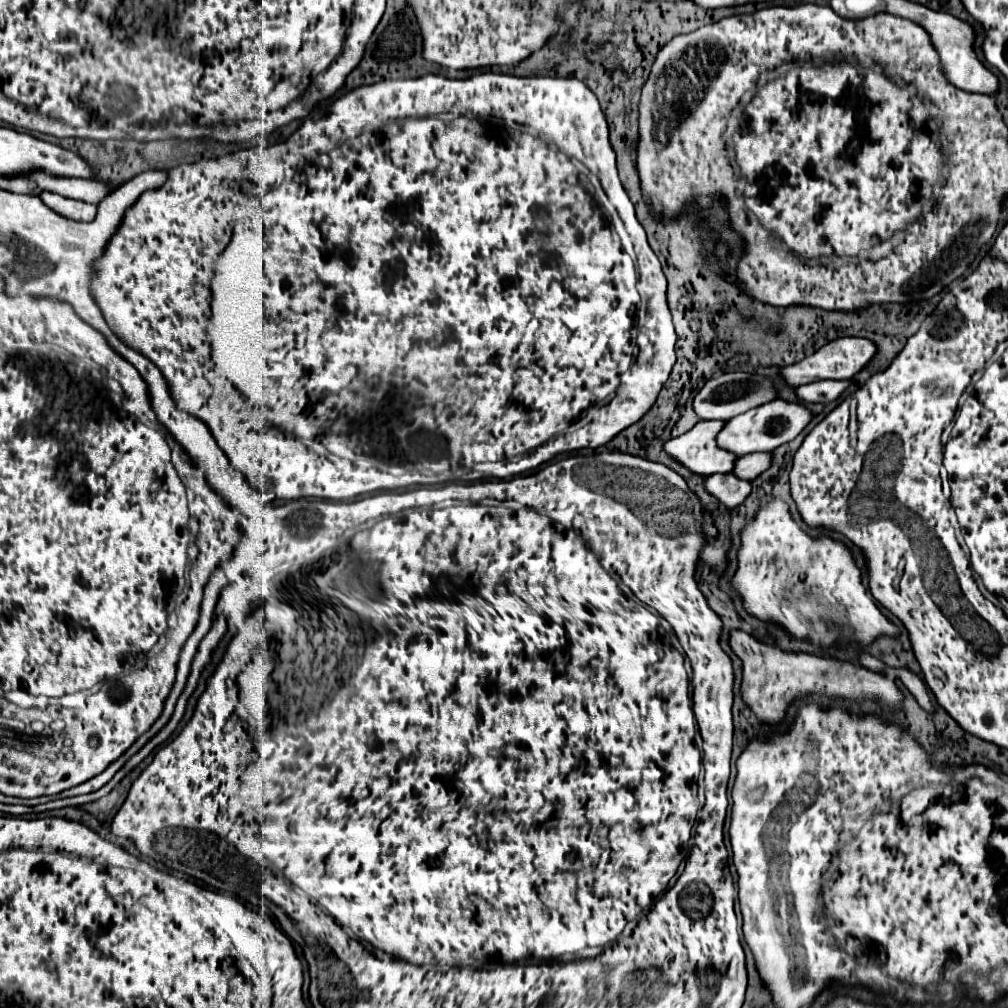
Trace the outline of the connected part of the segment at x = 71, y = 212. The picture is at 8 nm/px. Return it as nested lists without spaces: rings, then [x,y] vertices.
[[[49,191],[41,193],[39,197],[49,209],[53,209],[55,213],[59,213],[65,219],[71,219],[71,221],[93,221],[95,219],[97,205],[91,205],[91,203],[85,203],[85,201],[67,199],[67,197],[49,193]]]

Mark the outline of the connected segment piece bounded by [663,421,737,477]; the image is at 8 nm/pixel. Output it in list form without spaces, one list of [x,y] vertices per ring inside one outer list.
[[[699,421],[687,433],[665,441],[663,449],[695,475],[707,477],[715,473],[729,473],[737,457],[729,451],[717,449],[715,443],[715,435],[723,425],[723,421]]]

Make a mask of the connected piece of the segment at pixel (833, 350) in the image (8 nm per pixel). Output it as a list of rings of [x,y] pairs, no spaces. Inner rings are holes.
[[[845,337],[845,339],[837,339],[837,341],[823,345],[811,357],[805,357],[799,363],[787,365],[779,373],[781,373],[783,381],[791,387],[799,387],[799,385],[805,385],[805,383],[821,381],[821,379],[851,379],[857,371],[861,371],[869,363],[869,359],[873,355],[875,355],[875,345],[871,341],[859,339],[859,337]]]

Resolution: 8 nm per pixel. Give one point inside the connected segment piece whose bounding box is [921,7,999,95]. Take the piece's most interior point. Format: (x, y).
(952, 38)

